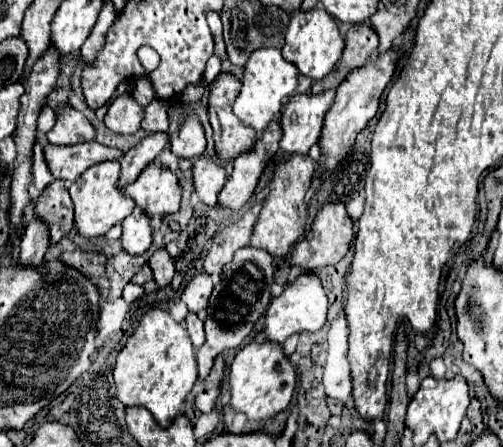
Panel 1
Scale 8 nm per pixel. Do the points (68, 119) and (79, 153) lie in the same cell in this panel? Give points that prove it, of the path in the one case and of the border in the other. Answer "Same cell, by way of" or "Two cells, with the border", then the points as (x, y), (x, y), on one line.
Two cells, with the border (50, 143), (58, 146), (73, 146), (74, 144), (83, 144), (86, 142), (95, 141)

